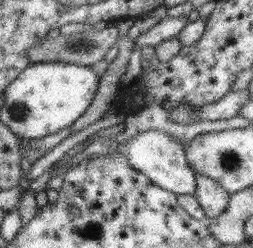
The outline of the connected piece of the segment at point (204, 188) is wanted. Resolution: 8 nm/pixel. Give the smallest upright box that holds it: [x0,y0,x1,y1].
[194,173,229,220]

